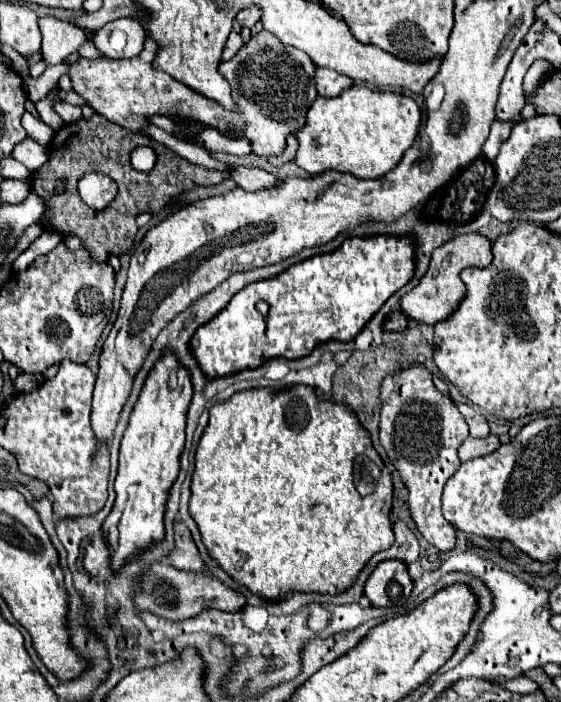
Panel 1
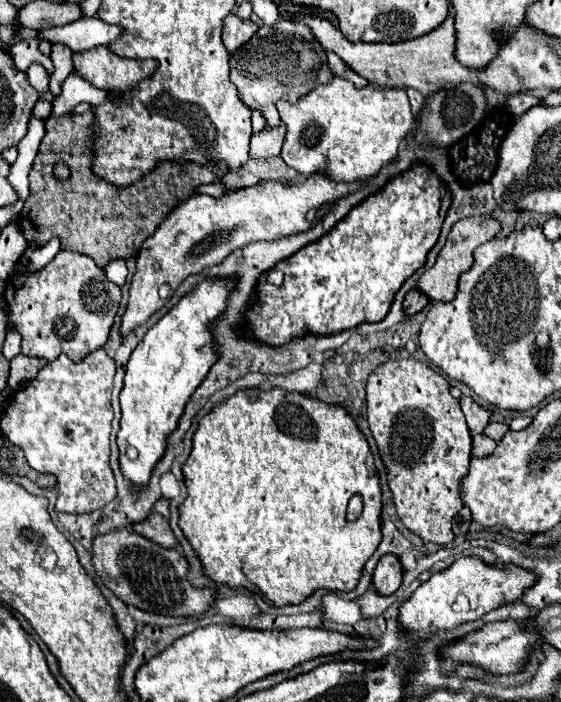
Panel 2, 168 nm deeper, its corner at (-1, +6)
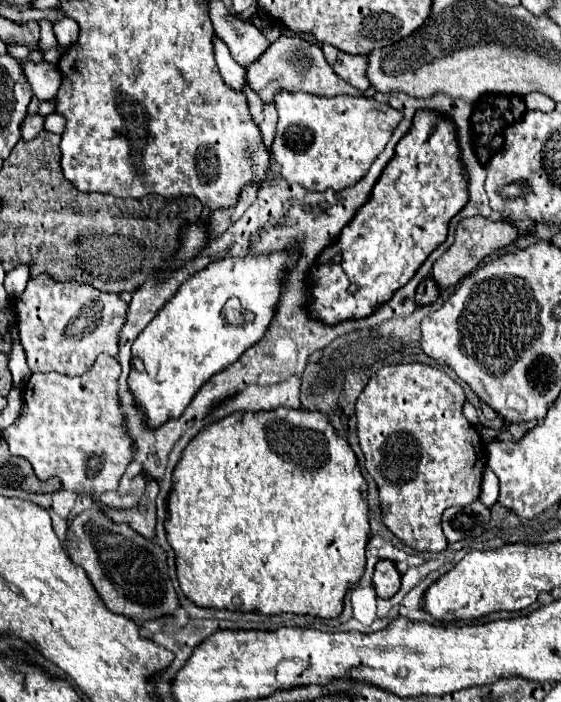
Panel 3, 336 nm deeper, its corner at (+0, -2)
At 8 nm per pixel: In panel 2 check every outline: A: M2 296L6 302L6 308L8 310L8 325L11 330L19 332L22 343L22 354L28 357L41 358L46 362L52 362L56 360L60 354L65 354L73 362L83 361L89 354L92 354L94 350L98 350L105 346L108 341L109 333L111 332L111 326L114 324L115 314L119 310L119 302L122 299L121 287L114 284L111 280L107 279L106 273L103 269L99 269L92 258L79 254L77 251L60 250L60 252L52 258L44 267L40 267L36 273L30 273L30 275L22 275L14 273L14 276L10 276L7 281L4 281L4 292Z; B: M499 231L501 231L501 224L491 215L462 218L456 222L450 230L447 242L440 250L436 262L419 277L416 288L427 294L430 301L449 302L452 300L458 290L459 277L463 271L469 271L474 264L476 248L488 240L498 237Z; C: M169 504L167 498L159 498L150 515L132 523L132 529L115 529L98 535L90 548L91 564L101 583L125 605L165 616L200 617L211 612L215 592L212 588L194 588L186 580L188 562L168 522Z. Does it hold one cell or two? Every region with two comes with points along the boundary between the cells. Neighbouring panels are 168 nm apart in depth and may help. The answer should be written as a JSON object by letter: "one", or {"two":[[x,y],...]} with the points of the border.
{"A":"one","B":"one","C":{"two":[[132,528],[134,531],[165,547],[175,546],[177,548]]}}

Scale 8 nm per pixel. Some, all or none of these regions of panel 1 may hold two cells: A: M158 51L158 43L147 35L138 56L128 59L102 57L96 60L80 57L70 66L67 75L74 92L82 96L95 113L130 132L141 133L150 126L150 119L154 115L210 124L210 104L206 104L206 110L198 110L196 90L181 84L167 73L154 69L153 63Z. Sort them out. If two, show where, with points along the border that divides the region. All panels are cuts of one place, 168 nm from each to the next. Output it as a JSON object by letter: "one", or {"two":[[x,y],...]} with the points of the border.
{"A":"one"}

